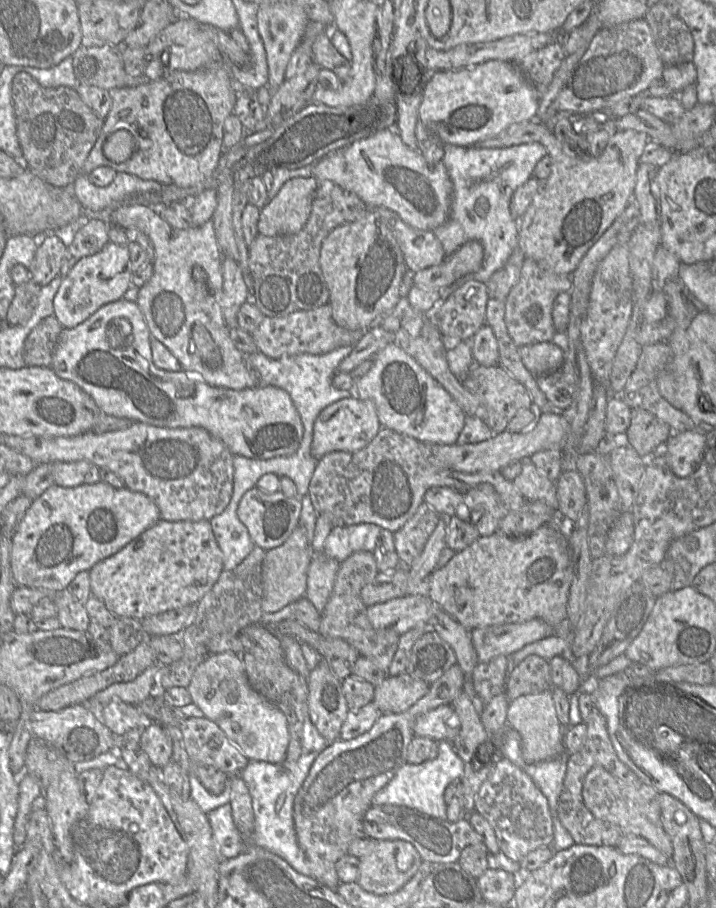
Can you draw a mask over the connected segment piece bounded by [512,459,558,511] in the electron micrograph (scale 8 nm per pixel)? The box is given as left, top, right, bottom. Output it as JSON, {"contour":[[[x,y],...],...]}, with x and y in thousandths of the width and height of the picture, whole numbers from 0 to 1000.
{"contour":[[[728,507],[728,520],[715,530],[721,539],[736,552],[756,552],[779,563],[775,532],[760,524],[740,508]]]}

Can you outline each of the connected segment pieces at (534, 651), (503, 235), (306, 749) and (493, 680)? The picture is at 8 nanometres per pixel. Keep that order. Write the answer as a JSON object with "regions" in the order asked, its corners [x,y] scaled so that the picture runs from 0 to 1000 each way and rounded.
{"regions":[[[[775,698],[736,709],[725,717],[714,720],[712,724],[721,733],[739,721],[750,721],[764,728],[781,722],[795,728],[796,731],[804,725],[797,716],[797,705],[795,703],[784,703]]],[[[751,156],[707,163],[620,160],[617,178],[633,204],[630,232],[624,243],[605,254],[623,282],[658,264],[672,268],[676,281],[668,298],[613,319],[616,333],[652,308],[680,312],[687,302],[707,291],[723,271],[723,242],[712,235],[714,217],[743,194],[750,178],[764,170],[763,163]]],[[[429,792],[423,800],[420,820],[422,828],[413,839],[399,838],[399,834],[394,839],[387,841],[349,837],[332,854],[344,862],[352,880],[355,916],[351,926],[359,932],[370,934],[397,946],[415,960],[434,965],[433,949],[415,926],[409,903],[409,887],[412,877],[439,837],[461,819],[446,807],[433,792]]],[[[698,721],[668,730],[656,743],[665,763],[677,775],[705,761],[708,732],[709,724]]]]}

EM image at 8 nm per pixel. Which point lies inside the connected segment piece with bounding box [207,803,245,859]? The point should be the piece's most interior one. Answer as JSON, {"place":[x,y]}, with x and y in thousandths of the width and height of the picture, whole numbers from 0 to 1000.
{"place":[316,924]}

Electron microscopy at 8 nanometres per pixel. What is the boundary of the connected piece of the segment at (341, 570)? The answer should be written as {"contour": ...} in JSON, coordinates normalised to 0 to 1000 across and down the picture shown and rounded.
{"contour":[[[500,607],[473,621],[461,657],[447,676],[444,697],[457,703],[483,706],[507,722],[521,727],[529,735],[542,738],[554,716],[559,699],[547,693],[524,693],[513,681],[513,667],[506,663],[503,652],[529,631],[520,608]]]}

